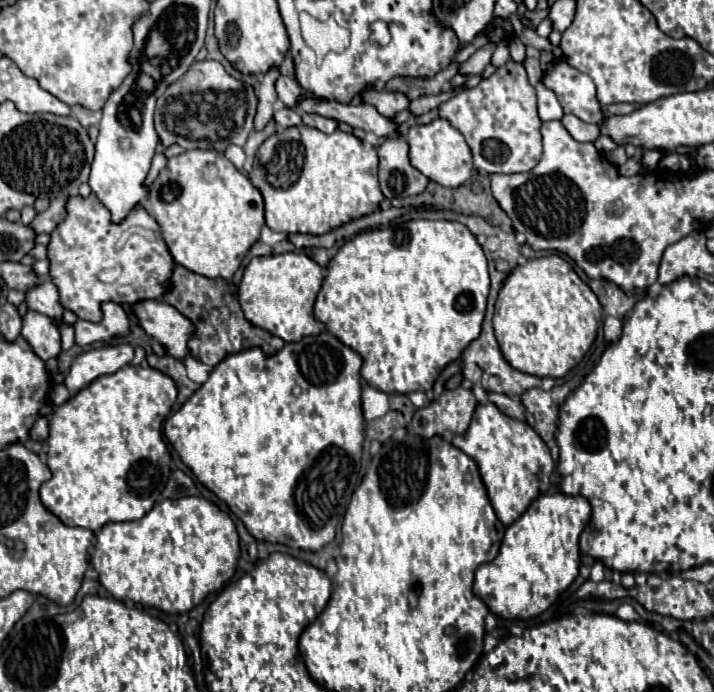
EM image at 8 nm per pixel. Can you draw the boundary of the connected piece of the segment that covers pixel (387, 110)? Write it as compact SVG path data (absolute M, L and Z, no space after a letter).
M375 89L363 91L363 101L373 105L385 117L395 117L399 111L409 107L409 99L403 93L389 93L389 91L375 91Z

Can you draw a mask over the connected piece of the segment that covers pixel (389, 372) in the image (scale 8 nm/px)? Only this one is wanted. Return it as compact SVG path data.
M411 219L399 225L391 225L385 229L369 229L369 231L361 231L357 233L351 241L347 241L337 255L329 261L327 265L327 275L323 279L323 287L317 295L315 301L315 319L319 319L321 323L327 325L327 329L347 347L351 347L353 351L357 351L363 357L363 365L361 365L361 377L375 389L383 391L383 393L413 393L413 391L431 391L433 383L437 379L437 375L441 373L441 369L445 365L449 365L451 361L459 359L461 353L465 351L465 347L479 335L481 331L481 323L483 323L483 315L485 315L485 307L487 307L487 295L489 295L489 273L487 273L487 259L485 253L481 249L481 245L477 243L477 239L473 237L473 233L461 225L461 223L453 223L453 221L427 221L427 219Z

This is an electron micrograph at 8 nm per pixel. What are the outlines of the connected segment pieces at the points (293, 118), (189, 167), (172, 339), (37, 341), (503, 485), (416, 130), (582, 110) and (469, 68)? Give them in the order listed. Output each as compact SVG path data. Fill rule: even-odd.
M283 107L273 117L275 117L275 121L277 121L279 127L293 127L293 125L301 125L303 123L301 117L299 117L299 113L295 109L289 109L289 107Z
M189 149L171 157L147 193L147 209L159 223L161 235L175 263L205 277L231 279L251 245L259 239L261 227L265 225L263 197L259 189L253 187L247 175L237 171L235 165L215 149Z
M145 301L131 307L139 317L139 325L147 335L165 345L167 353L175 359L189 355L187 341L195 333L195 325L165 301Z
M27 311L23 317L21 337L31 345L33 353L43 361L51 357L59 357L61 353L61 335L53 325L53 319L35 311Z
M491 403L477 405L467 433L455 435L451 443L477 463L491 507L505 527L519 519L531 501L549 489L555 463L545 441L529 423L503 415Z
M435 119L429 125L413 125L407 133L407 141L411 149L411 165L443 187L459 187L475 173L473 155L465 137L455 131L455 127L451 127L445 119Z
M559 61L549 73L543 75L543 83L555 91L565 113L573 113L587 123L599 123L603 119L595 97L595 83L587 73Z
M485 45L485 47L481 47L479 51L475 51L465 63L459 65L459 73L461 73L461 75L467 75L467 77L479 75L479 73L485 69L485 65L489 63L493 49L495 49L495 45Z

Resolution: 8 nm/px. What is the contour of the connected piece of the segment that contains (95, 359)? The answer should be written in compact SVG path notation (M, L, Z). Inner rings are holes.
M127 343L85 351L73 361L63 383L69 389L69 393L75 395L99 375L109 375L119 371L123 365L129 365L131 359L133 359L133 351L131 351L131 345Z

